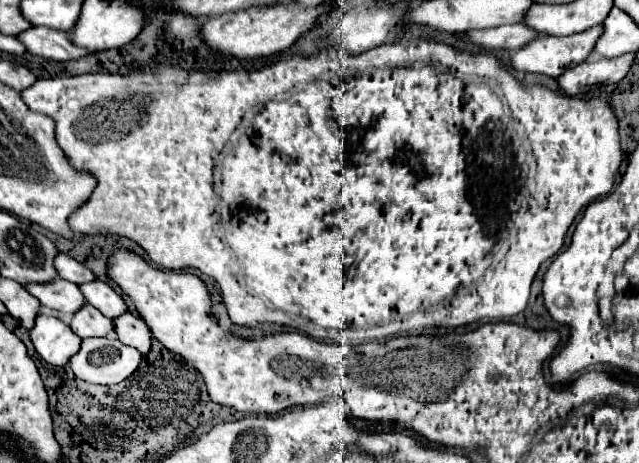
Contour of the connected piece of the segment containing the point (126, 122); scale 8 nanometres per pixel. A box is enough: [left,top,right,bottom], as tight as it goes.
[20,39,622,343]

